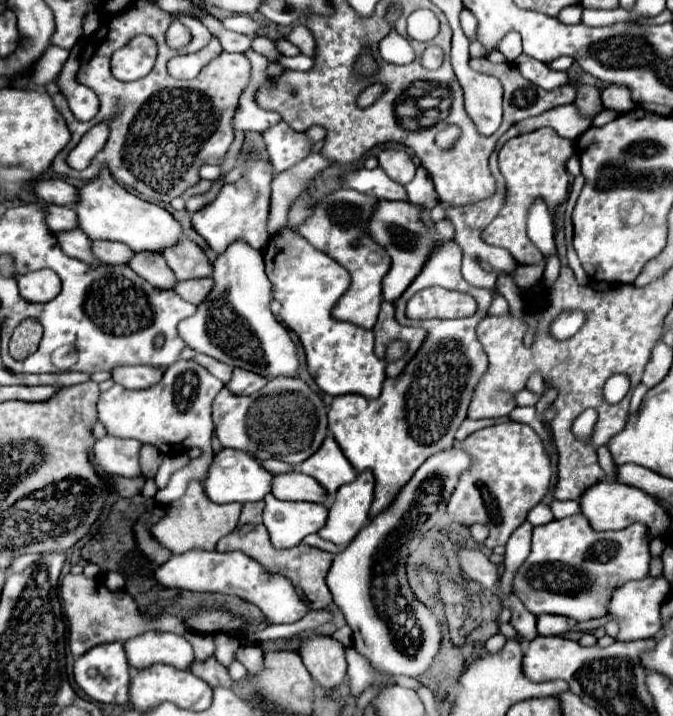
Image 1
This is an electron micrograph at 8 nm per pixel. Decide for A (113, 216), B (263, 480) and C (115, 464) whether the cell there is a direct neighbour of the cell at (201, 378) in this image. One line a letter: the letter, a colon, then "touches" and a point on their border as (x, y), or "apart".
A: apart
B: touches (209, 465)
C: touches (125, 438)

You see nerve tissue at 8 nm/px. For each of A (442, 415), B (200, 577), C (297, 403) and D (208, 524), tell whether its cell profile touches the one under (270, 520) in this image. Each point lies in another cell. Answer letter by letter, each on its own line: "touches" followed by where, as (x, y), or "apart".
A: apart
B: apart
C: apart
D: apart

